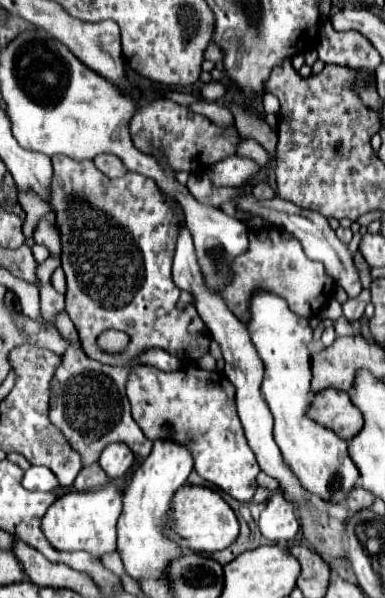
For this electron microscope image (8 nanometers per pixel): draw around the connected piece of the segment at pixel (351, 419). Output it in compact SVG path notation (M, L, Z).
M334 389L316 393L306 415L312 421L318 421L320 425L326 425L334 433L338 433L338 437L342 437L344 441L350 441L350 437L354 437L364 425L362 413L352 405L350 397L344 391Z

